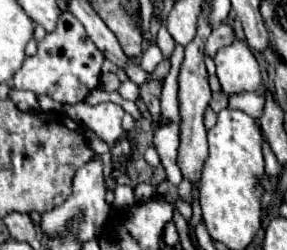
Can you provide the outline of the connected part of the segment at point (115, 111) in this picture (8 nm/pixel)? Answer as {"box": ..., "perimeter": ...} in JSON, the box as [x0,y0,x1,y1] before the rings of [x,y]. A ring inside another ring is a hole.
{"box":[64,103,124,145],"perimeter":[[[76,103],[64,109],[70,117],[74,117],[74,121],[78,121],[78,125],[84,125],[90,131],[94,131],[108,145],[114,145],[120,137],[124,137],[122,129],[124,109],[116,103],[100,103],[100,105]]]}

